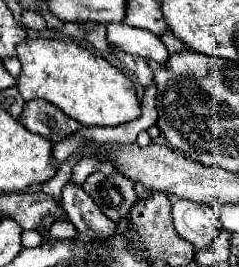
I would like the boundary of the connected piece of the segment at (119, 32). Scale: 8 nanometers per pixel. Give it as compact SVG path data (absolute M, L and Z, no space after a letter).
M125 23L107 25L107 41L125 53L131 53L143 59L153 59L157 63L167 61L167 55L169 55L167 47L161 43L161 39L155 33L129 27Z

